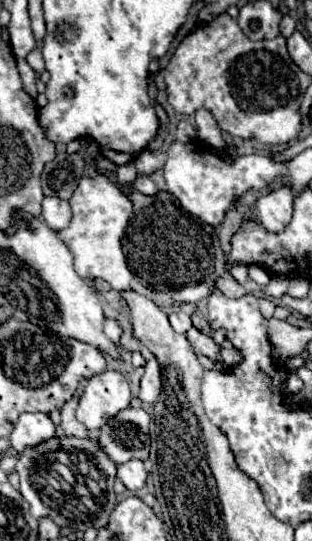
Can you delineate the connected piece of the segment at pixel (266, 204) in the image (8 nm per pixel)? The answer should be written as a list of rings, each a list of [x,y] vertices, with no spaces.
[[[286,186],[270,192],[268,196],[258,198],[256,212],[258,212],[258,220],[264,226],[264,230],[282,232],[292,220],[292,204],[294,200],[290,196],[290,188]]]

